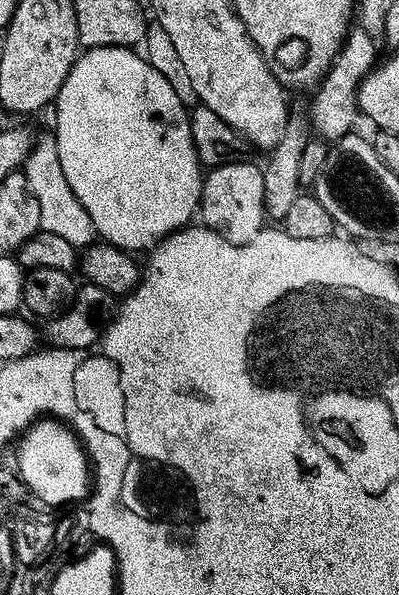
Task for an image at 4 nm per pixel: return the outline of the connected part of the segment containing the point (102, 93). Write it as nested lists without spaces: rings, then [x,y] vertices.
[[[119,45],[103,46],[102,48],[90,48],[82,51],[73,61],[71,70],[63,82],[55,101],[57,108],[57,139],[59,165],[63,168],[63,176],[67,180],[67,186],[74,192],[75,198],[87,210],[93,223],[96,235],[106,244],[114,244],[116,248],[123,248],[130,254],[137,254],[140,248],[152,249],[154,244],[160,244],[171,232],[184,228],[194,219],[201,203],[201,182],[203,179],[203,166],[197,160],[195,146],[191,142],[191,126],[189,125],[189,112],[187,106],[180,100],[179,95],[171,88],[167,78],[155,70],[140,51],[132,47]]]

